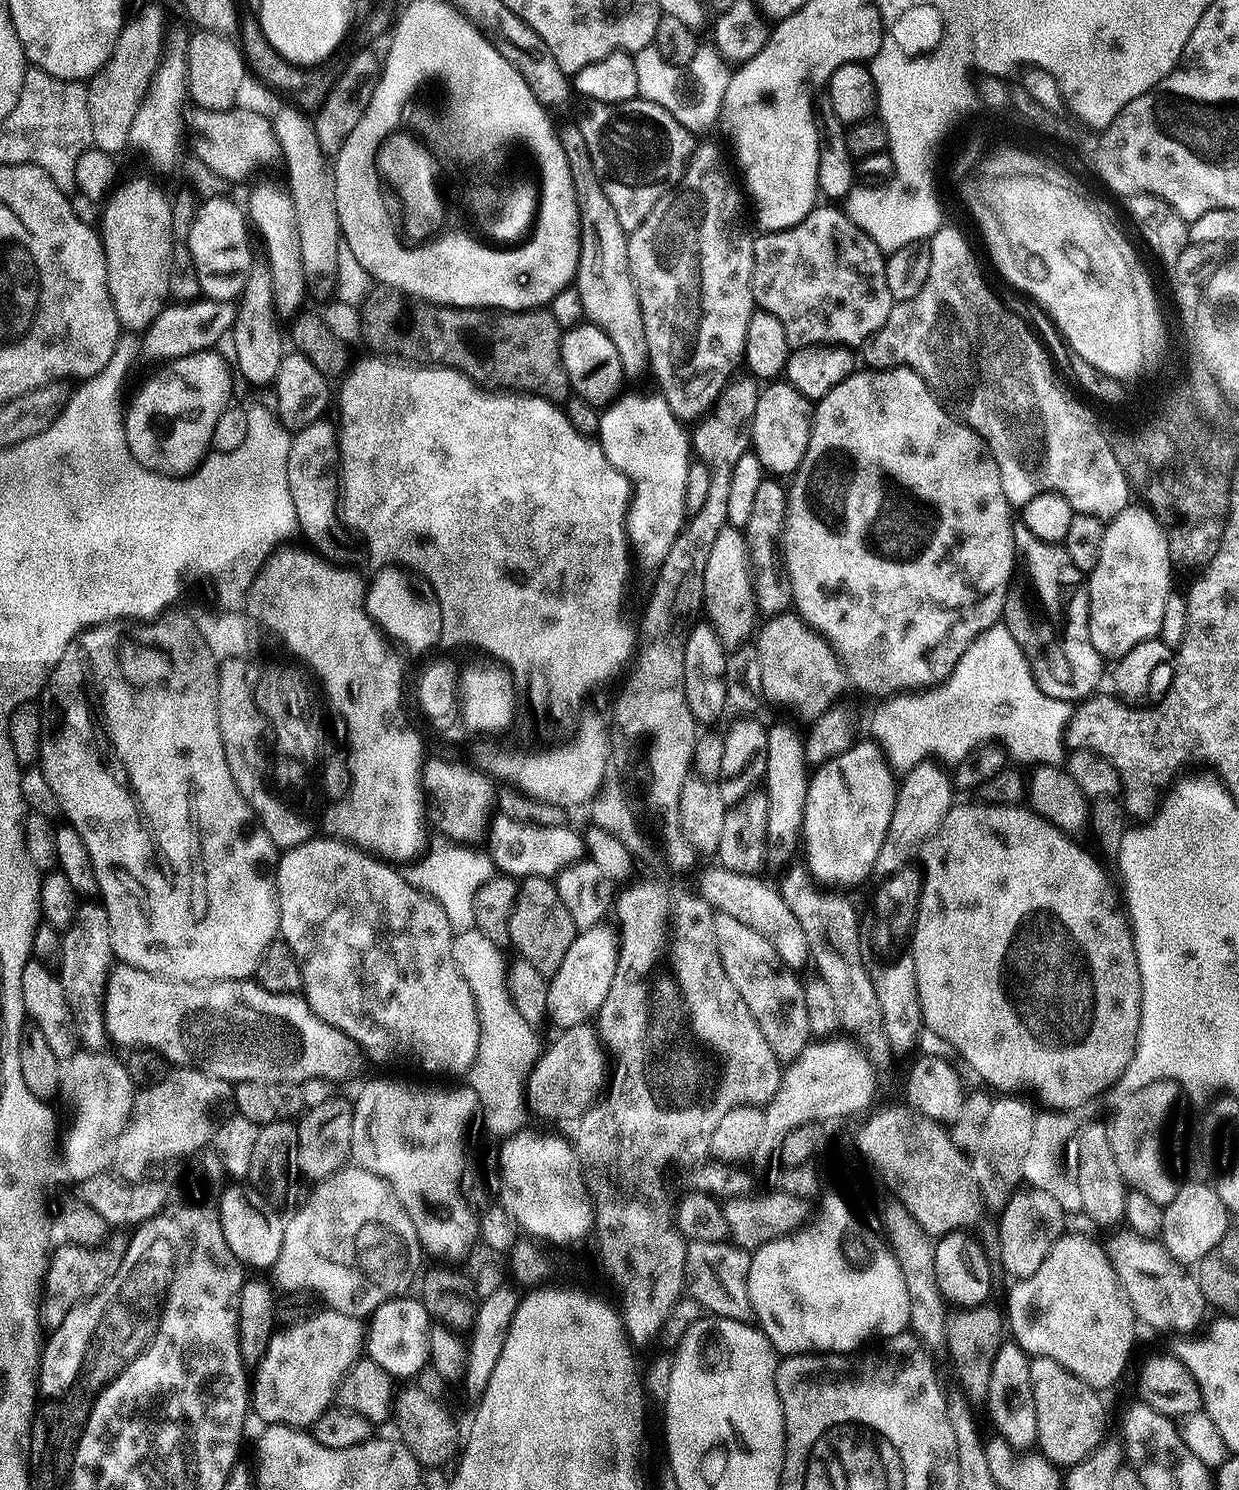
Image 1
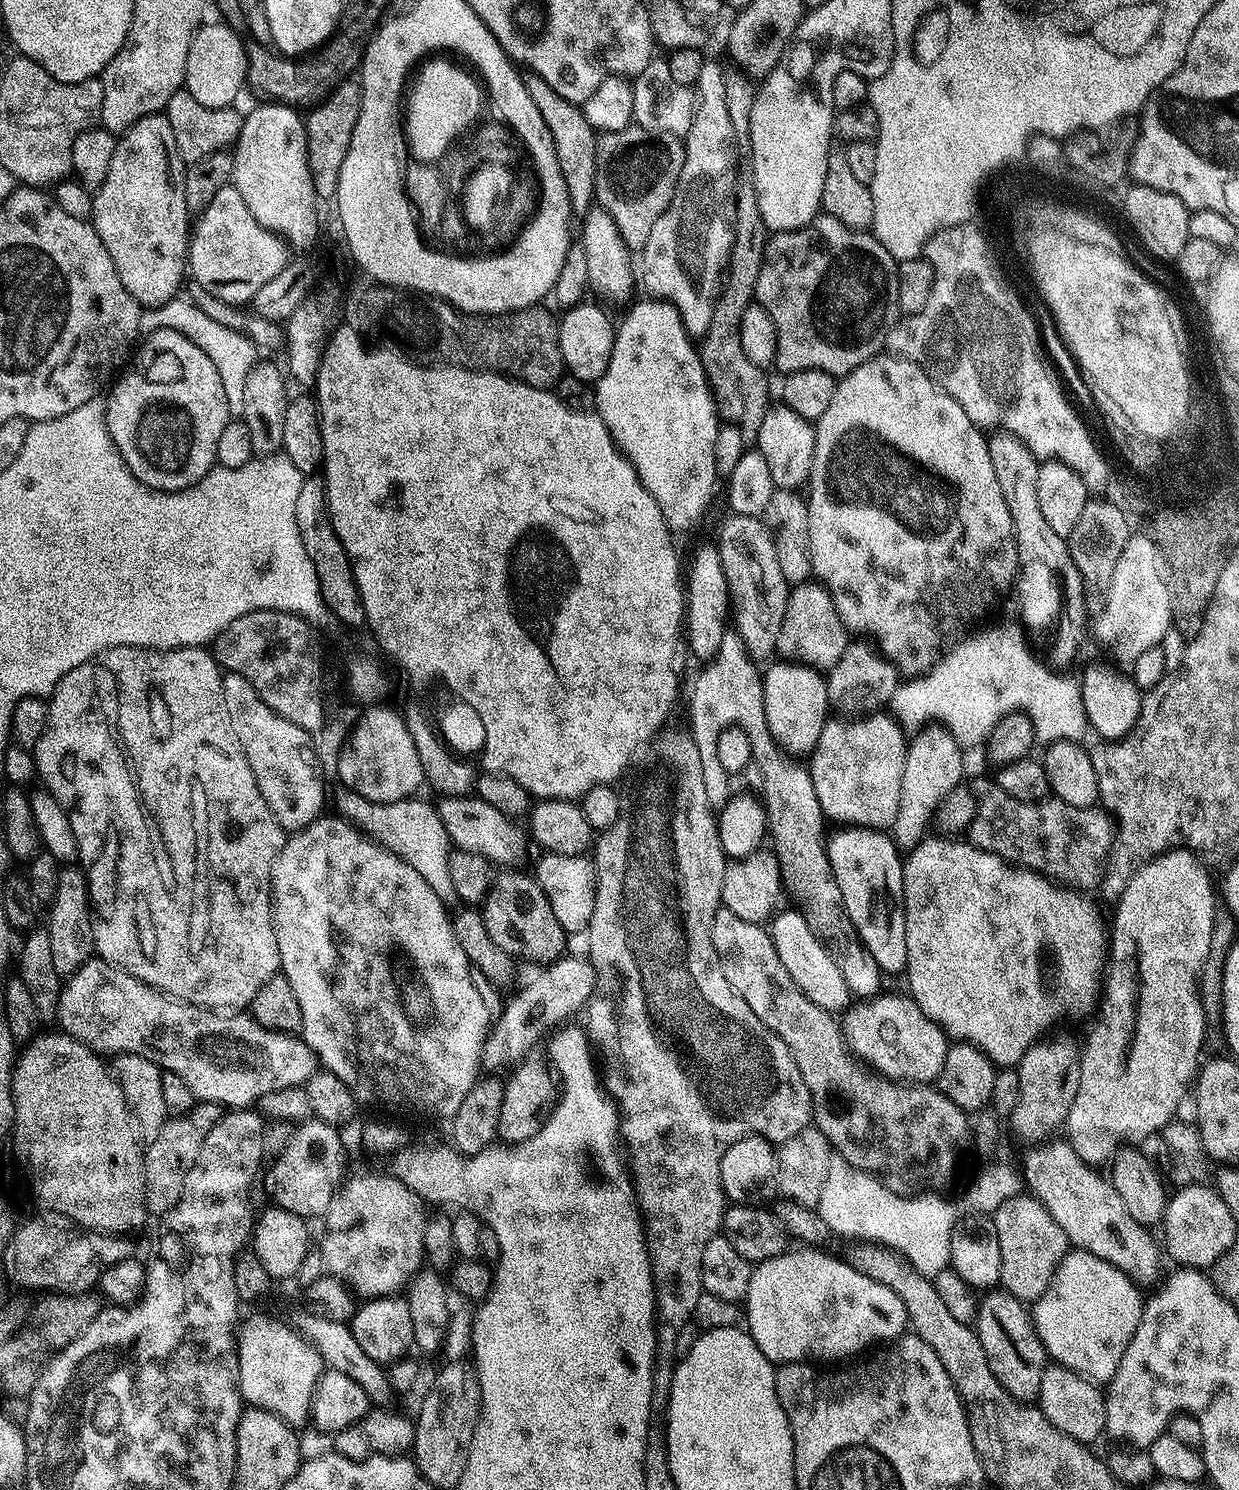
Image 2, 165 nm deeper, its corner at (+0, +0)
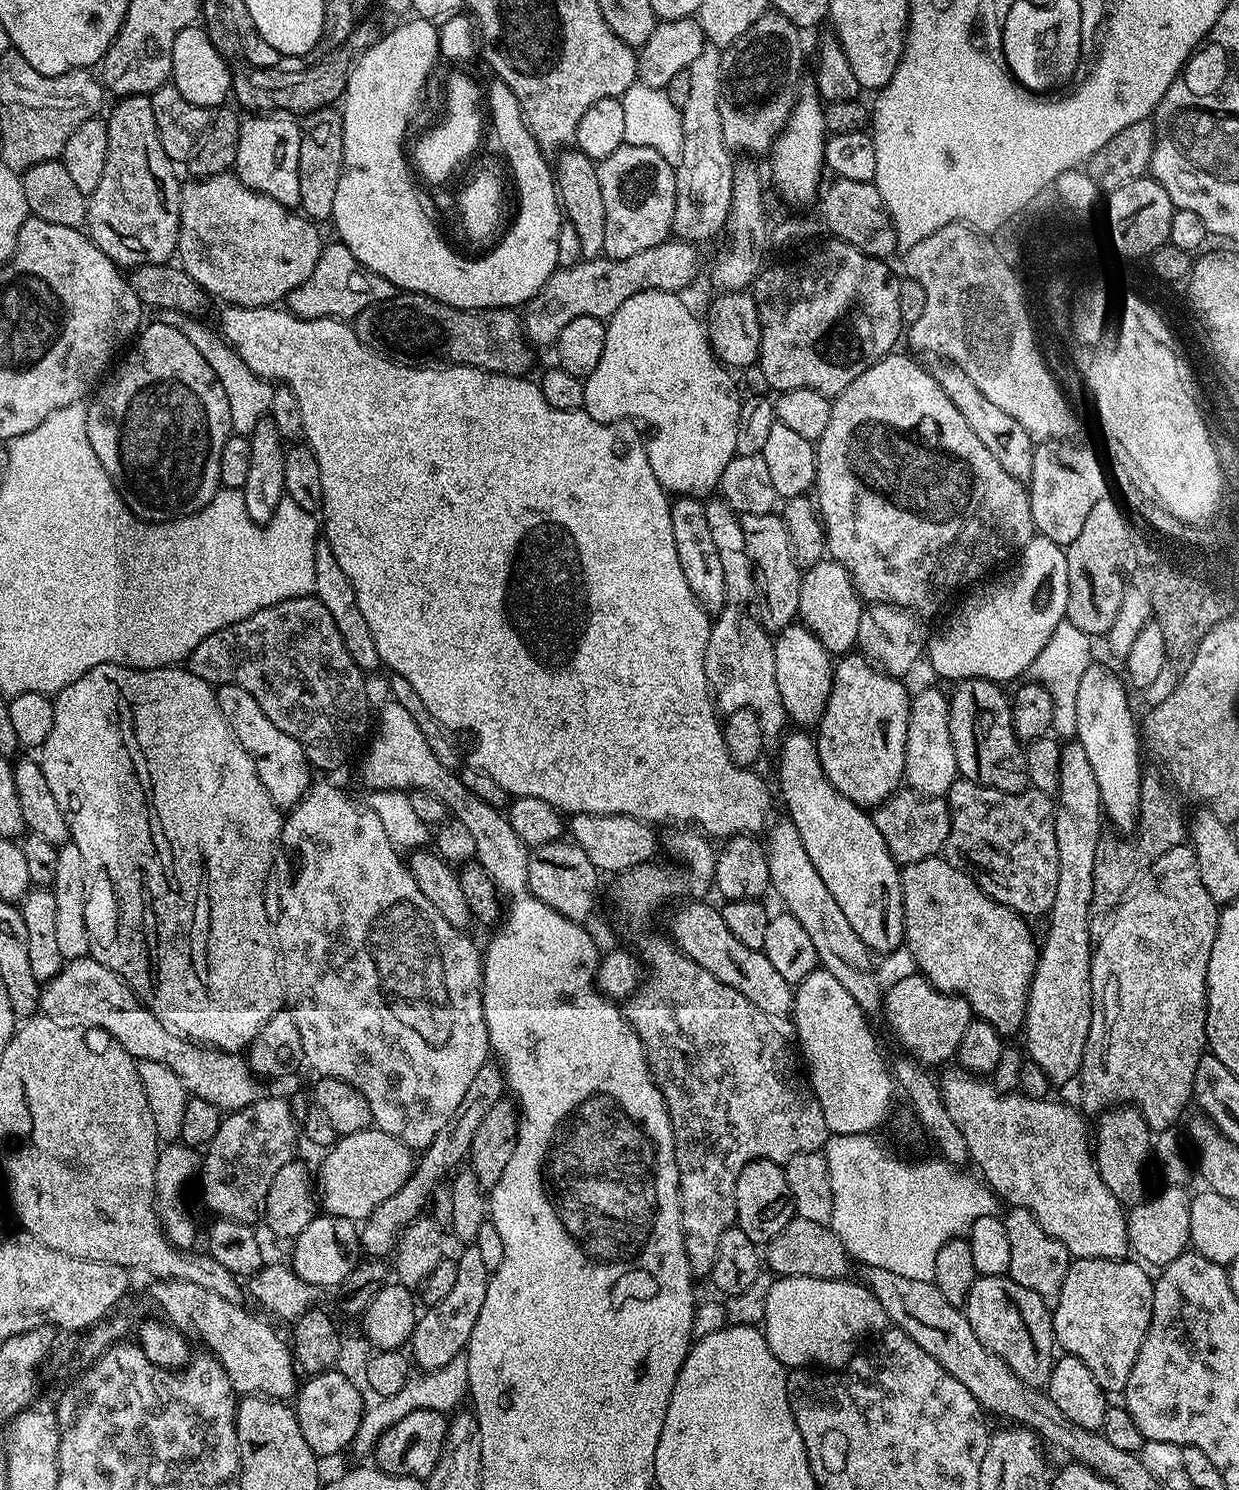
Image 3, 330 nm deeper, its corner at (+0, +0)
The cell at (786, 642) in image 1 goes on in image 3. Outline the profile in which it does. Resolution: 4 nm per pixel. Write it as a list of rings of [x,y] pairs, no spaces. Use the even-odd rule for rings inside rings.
[[[825,558],[803,569],[798,590],[798,620],[816,635],[829,654],[848,654],[857,647],[861,617],[862,601],[852,584],[852,576],[838,561]]]

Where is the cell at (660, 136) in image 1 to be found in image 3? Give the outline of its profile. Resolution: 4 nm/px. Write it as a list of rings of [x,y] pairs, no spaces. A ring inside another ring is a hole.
[[[625,142],[610,158],[596,166],[602,202],[606,206],[606,242],[603,255],[609,260],[634,258],[650,246],[658,246],[673,235],[676,206],[676,169],[648,142]]]

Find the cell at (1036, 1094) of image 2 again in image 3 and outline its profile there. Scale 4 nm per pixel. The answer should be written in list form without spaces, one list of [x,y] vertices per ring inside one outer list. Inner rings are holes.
[[[1068,742],[1060,749],[1060,781],[1054,793],[1056,817],[1054,818],[1054,838],[1058,842],[1058,890],[1054,890],[1054,902],[1047,913],[1048,933],[1042,936],[1042,947],[1038,952],[1036,972],[1032,975],[1032,985],[1028,987],[1028,1005],[1024,1011],[1022,1037],[1028,1043],[1026,1056],[1045,1072],[1053,1085],[1068,1084],[1077,1079],[1082,1066],[1082,1054],[1086,1050],[1086,1038],[1090,1034],[1092,1021],[1092,950],[1091,934],[1091,894],[1094,891],[1095,850],[1102,837],[1100,820],[1102,809],[1099,784],[1093,767],[1086,758],[1080,743]]]

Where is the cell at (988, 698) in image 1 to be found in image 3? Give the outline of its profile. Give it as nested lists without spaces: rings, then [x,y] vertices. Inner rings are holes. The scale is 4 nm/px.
[[[1065,618],[1060,621],[1060,625],[1056,627],[1054,634],[1031,666],[1031,675],[1036,675],[1033,677],[1052,695],[1052,728],[1057,737],[1072,738],[1078,730],[1077,707],[1075,706],[1078,684],[1089,664],[1093,663],[1092,644],[1090,637],[1082,634],[1078,626],[1074,626]]]

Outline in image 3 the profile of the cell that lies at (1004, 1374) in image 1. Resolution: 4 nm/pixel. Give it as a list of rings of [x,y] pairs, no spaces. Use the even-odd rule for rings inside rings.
[[[1007,1274],[977,1275],[968,1291],[966,1313],[970,1326],[981,1340],[982,1346],[998,1354],[998,1358],[1006,1362],[1008,1369],[1022,1383],[1034,1389],[1047,1385],[1054,1363],[1052,1313],[1042,1302],[1042,1298],[1034,1294],[1034,1290],[1026,1290],[1026,1286],[1018,1286],[1018,1282],[1014,1282]]]

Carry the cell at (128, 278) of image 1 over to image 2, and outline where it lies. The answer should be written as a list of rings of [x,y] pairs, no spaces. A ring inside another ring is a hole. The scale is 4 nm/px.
[[[157,114],[147,116],[138,122],[130,125],[124,133],[116,141],[116,149],[113,157],[110,159],[110,168],[106,173],[106,180],[102,182],[99,189],[94,192],[92,197],[92,229],[98,234],[98,238],[102,238],[102,246],[106,246],[106,250],[110,254],[110,262],[114,262],[114,270],[118,270],[118,278],[122,278],[122,286],[126,286],[126,290],[137,302],[145,309],[157,308],[166,302],[177,299],[180,283],[183,282],[184,276],[186,280],[186,269],[188,268],[188,241],[190,239],[190,213],[186,206],[186,190],[184,189],[184,169],[186,162],[178,154],[178,146],[174,142],[174,130],[170,130],[170,122],[167,115]]]

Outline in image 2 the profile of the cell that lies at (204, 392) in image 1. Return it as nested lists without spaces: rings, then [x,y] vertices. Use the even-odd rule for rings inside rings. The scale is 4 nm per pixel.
[[[163,328],[147,333],[145,340],[148,341],[144,345],[139,345],[140,353],[139,348],[135,353],[136,365],[129,367],[123,373],[125,376],[121,375],[111,385],[112,393],[106,396],[106,426],[130,474],[134,474],[138,482],[154,490],[177,492],[179,488],[196,484],[216,464],[218,437],[226,430],[230,419],[226,386],[222,386],[214,362],[210,362],[190,338]]]

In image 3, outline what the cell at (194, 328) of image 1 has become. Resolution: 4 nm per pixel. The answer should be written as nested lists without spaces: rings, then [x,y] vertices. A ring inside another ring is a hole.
[[[335,242],[323,249],[320,253],[318,266],[314,268],[314,274],[298,286],[286,298],[287,311],[304,320],[343,320],[351,321],[359,312],[366,310],[366,306],[375,306],[378,302],[390,299],[397,295],[396,285],[391,284],[386,278],[382,278],[376,272],[368,268],[354,258],[354,254],[343,242]]]

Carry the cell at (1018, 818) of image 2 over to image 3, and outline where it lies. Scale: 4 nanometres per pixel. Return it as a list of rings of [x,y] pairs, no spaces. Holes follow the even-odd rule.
[[[960,776],[951,784],[946,801],[951,816],[944,847],[948,863],[972,876],[994,902],[1013,908],[1025,918],[1043,917],[1052,907],[1054,890],[1058,890],[1053,797],[1034,787],[1022,792],[994,790]]]

